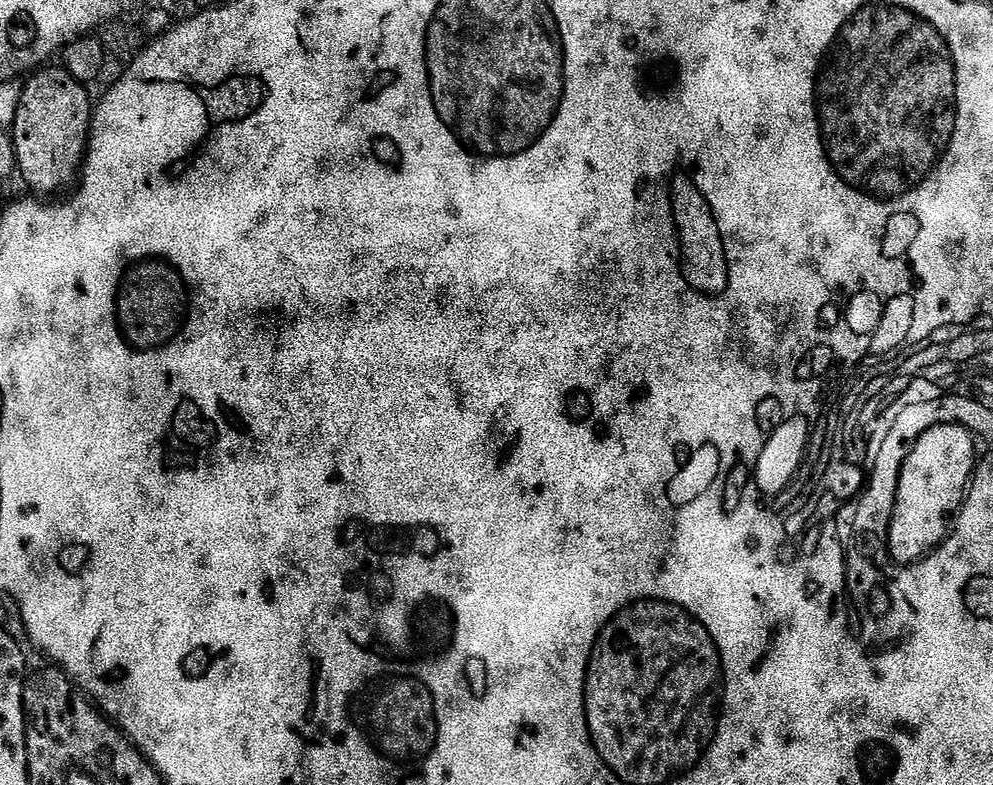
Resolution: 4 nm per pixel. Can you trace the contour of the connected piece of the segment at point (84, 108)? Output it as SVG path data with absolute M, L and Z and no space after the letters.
M52 66L33 71L23 81L17 117L10 127L15 167L36 192L56 192L77 179L94 111L93 105L88 105L89 89L85 85L79 84L63 66L48 67Z

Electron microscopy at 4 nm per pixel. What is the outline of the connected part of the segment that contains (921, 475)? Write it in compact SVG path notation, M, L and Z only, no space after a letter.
M932 428L932 432L920 440L920 448L904 459L896 487L896 505L892 507L892 521L888 523L888 553L898 566L918 564L935 549L940 532L948 529L944 519L956 515L956 507L966 490L964 476L968 476L968 468L972 468L972 444L968 444L968 436L964 436L960 428Z

